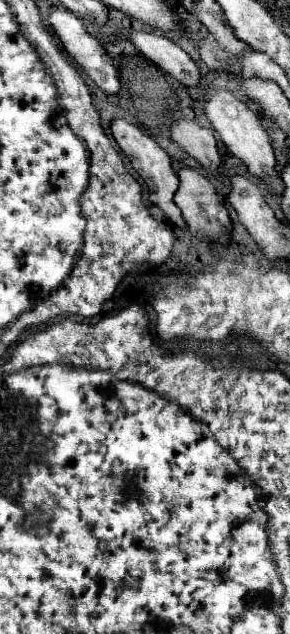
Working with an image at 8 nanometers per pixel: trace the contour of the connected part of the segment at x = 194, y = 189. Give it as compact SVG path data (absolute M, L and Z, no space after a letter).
M184 166L178 172L180 178L180 188L174 196L176 206L182 210L182 216L186 220L186 226L198 236L198 238L224 238L224 242L228 240L230 234L230 218L228 218L228 210L224 208L214 184L200 172Z

